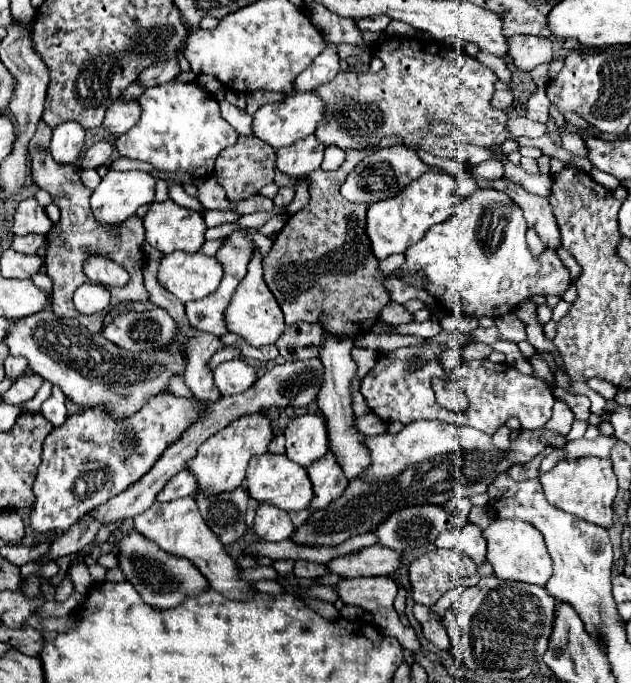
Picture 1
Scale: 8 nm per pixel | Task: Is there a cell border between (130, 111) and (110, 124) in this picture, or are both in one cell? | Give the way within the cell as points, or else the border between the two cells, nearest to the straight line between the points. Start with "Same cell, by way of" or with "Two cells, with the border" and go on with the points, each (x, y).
Same cell, by way of (119, 113)

